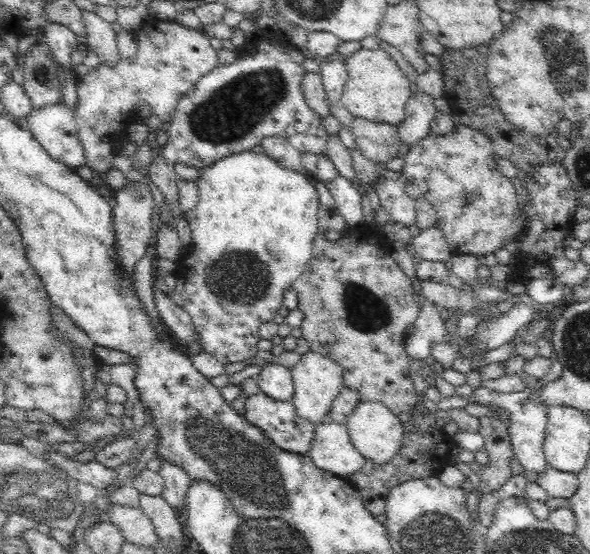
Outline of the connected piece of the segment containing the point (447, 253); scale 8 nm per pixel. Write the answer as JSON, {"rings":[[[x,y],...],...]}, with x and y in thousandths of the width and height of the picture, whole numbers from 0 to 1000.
{"rings":[[[737,410],[714,417],[697,431],[705,462],[715,469],[756,475],[768,458],[758,435],[751,430],[751,421]]]}

